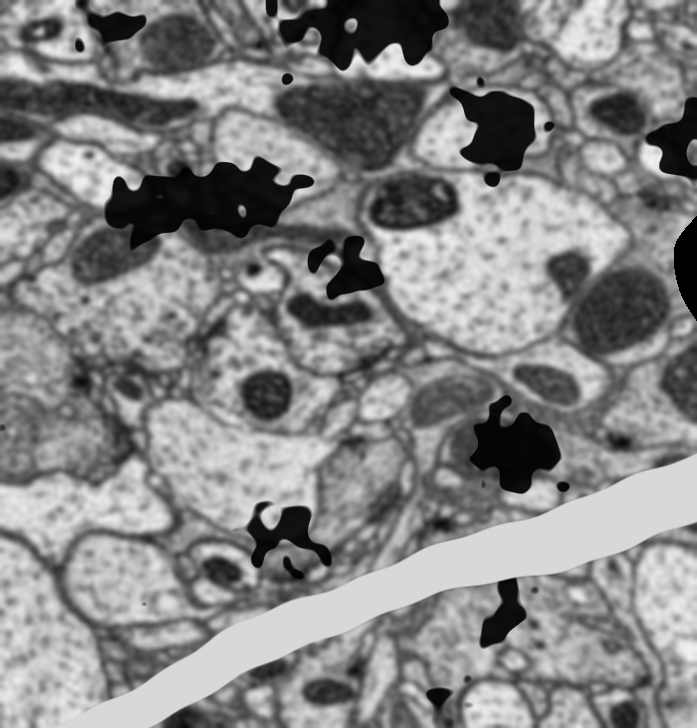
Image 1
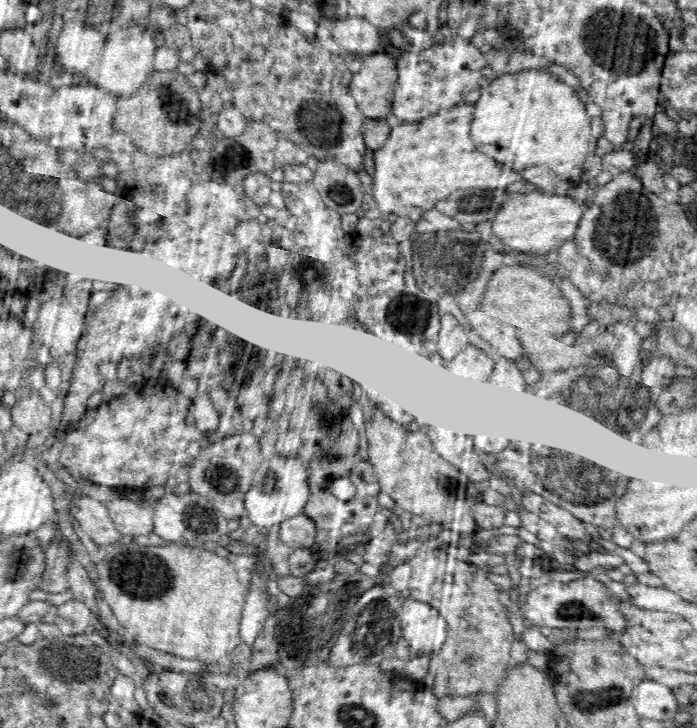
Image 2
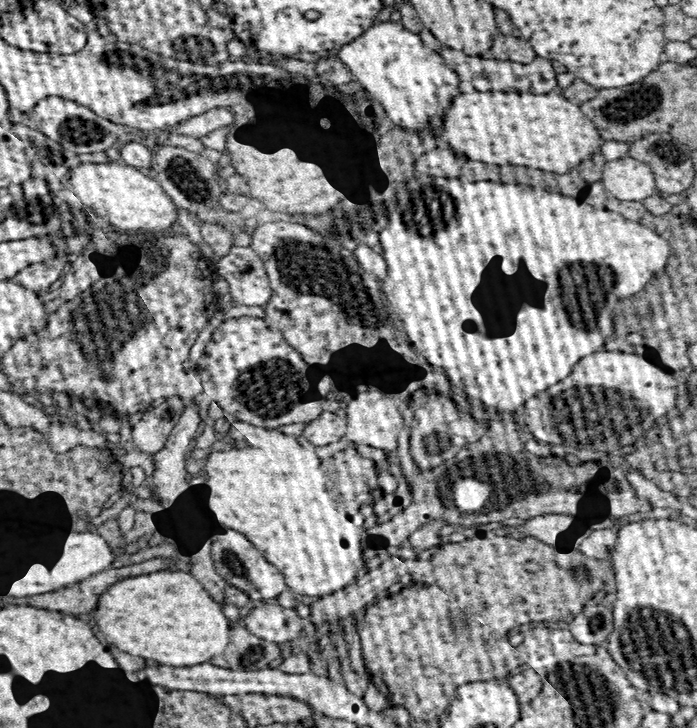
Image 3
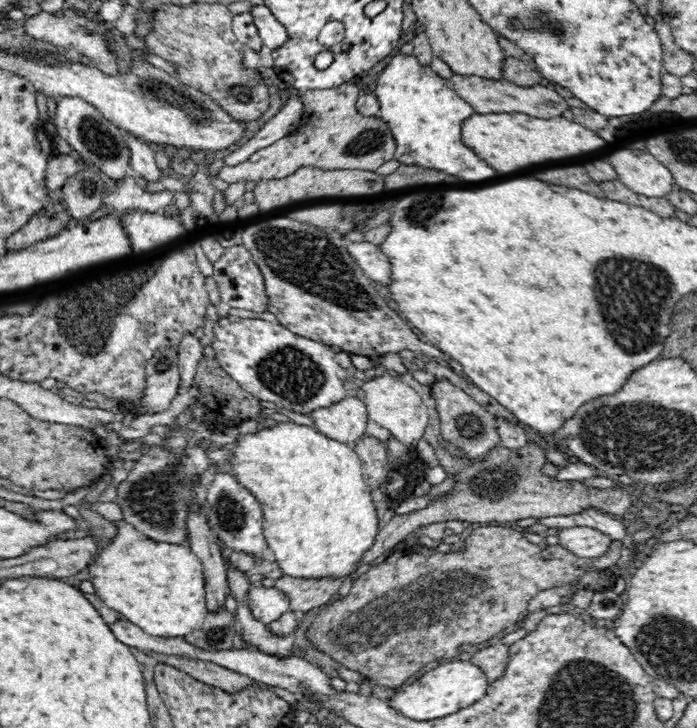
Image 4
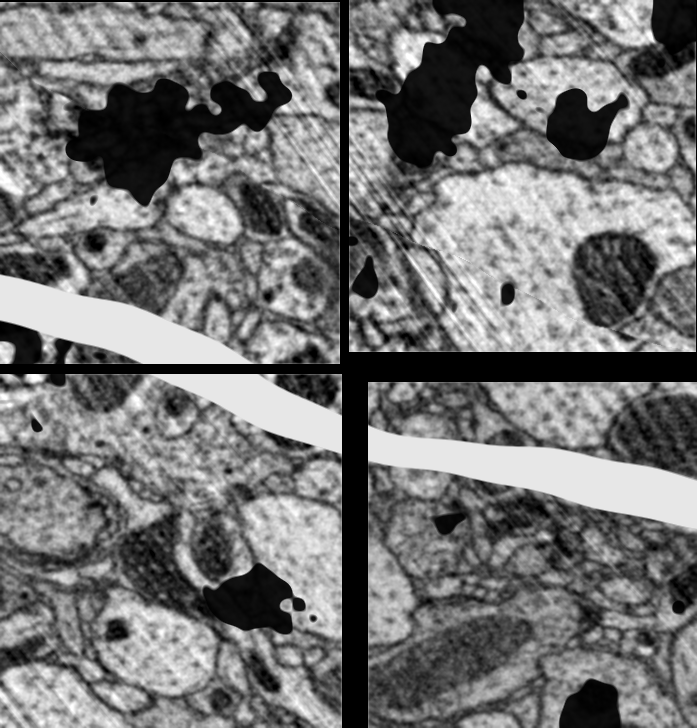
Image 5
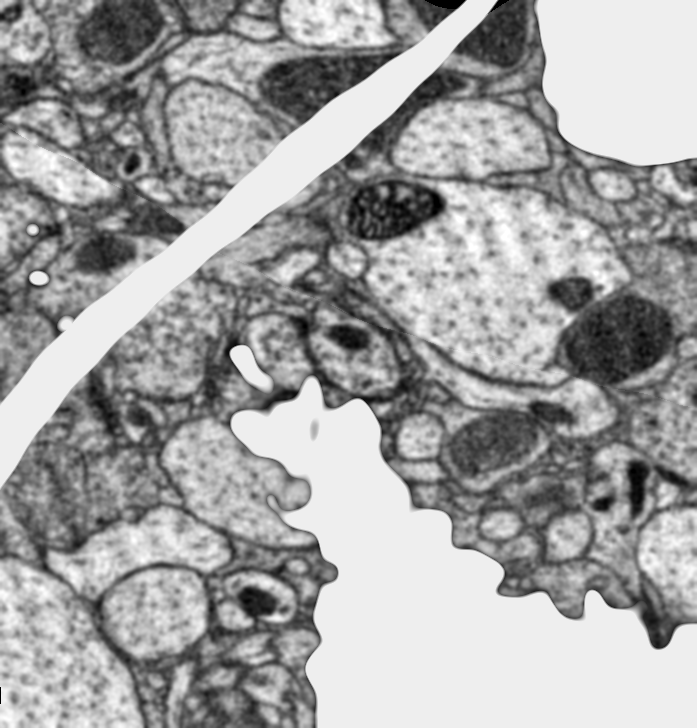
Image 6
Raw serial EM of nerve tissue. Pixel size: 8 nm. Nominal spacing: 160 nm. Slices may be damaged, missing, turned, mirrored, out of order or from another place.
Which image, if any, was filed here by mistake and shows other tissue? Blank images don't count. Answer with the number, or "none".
2

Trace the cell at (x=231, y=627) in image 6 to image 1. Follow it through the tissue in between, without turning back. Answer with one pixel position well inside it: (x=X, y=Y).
(x=209, y=593)

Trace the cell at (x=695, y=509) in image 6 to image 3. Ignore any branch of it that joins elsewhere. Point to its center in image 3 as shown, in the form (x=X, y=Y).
(x=685, y=623)

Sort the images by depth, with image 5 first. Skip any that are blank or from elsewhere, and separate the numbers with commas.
5, 4, 3, 1, 6

